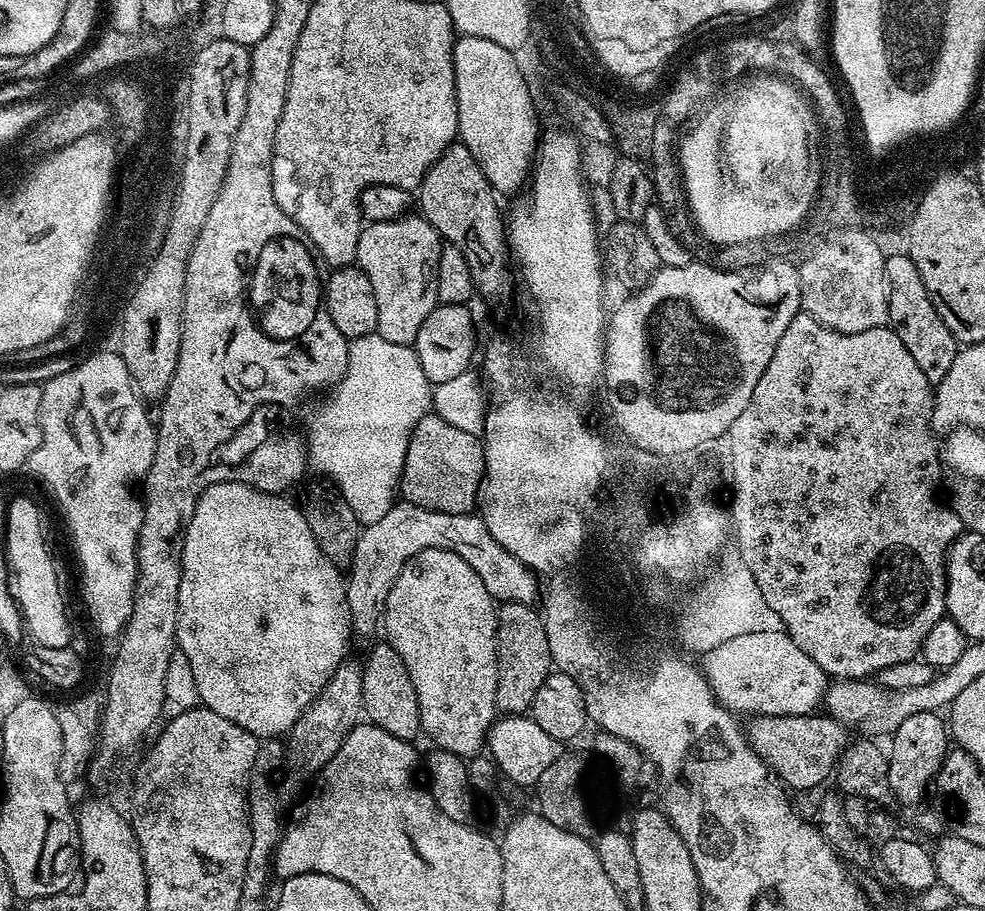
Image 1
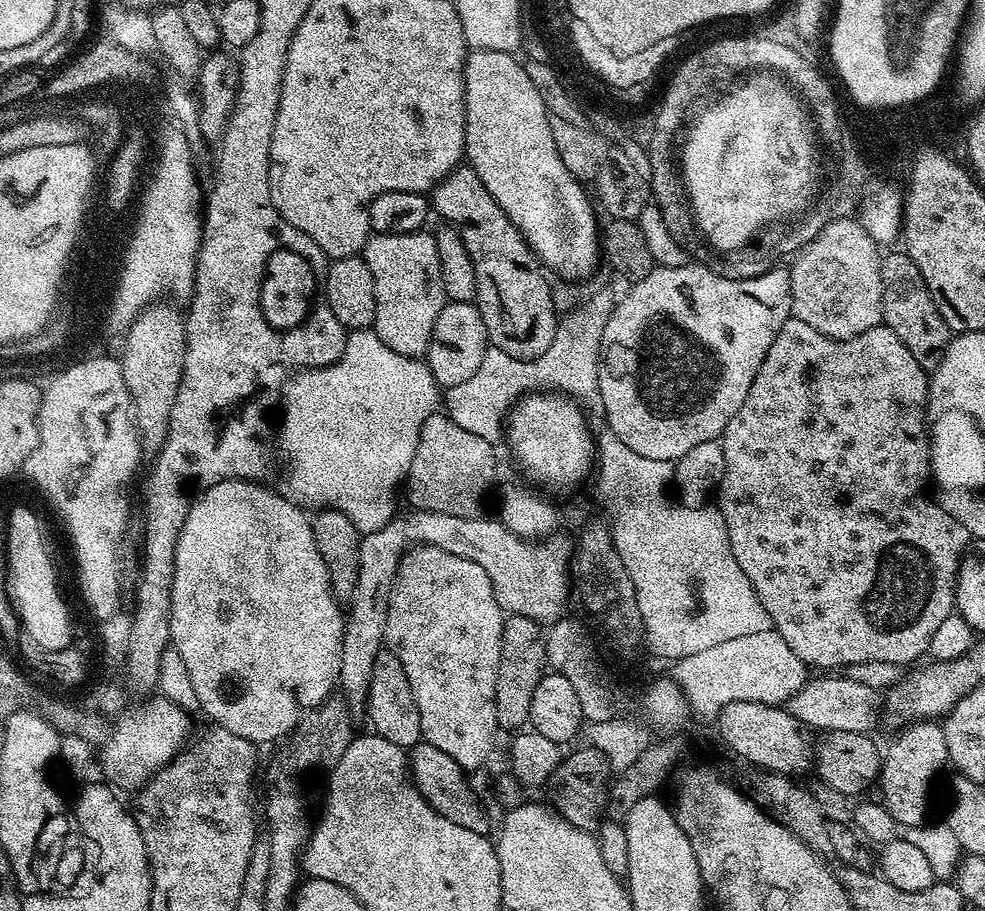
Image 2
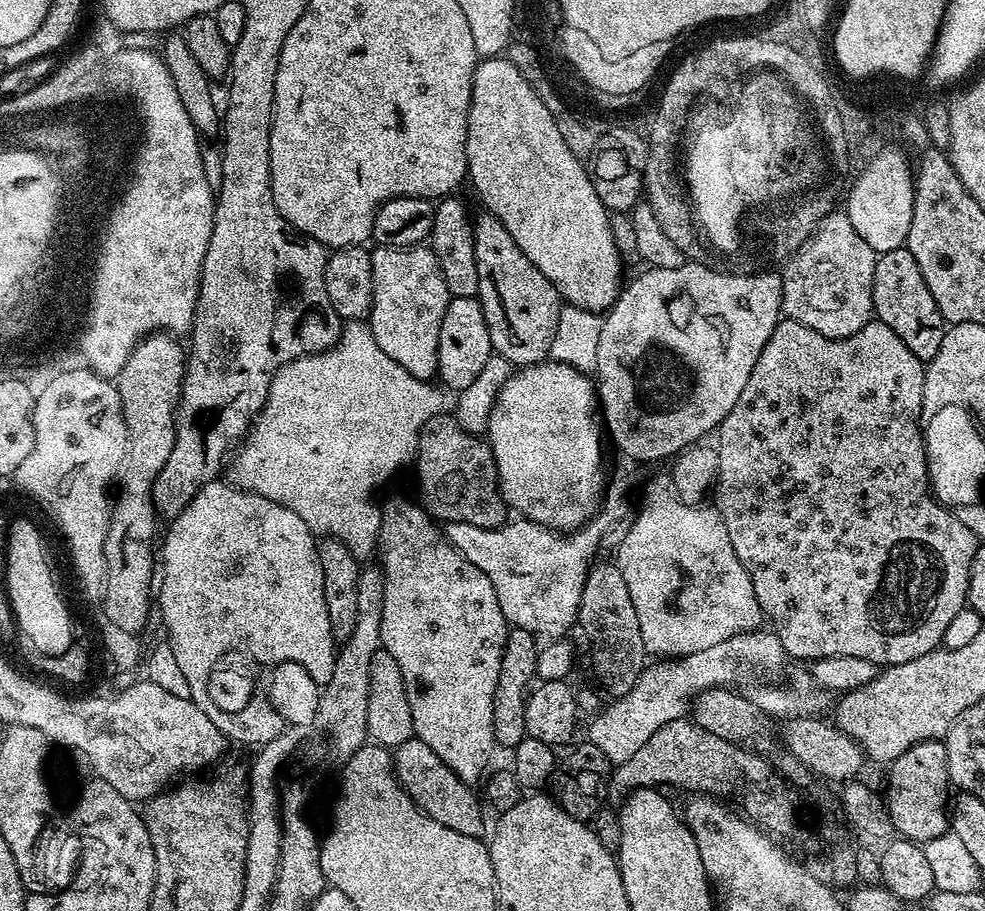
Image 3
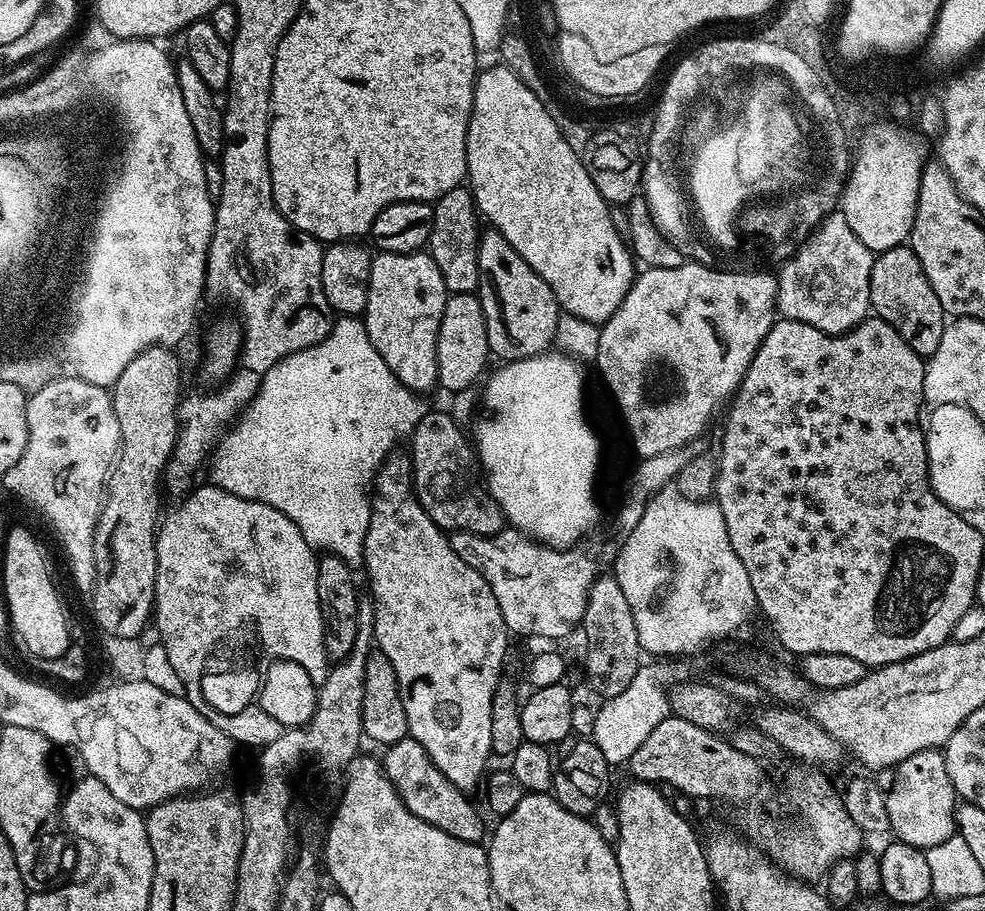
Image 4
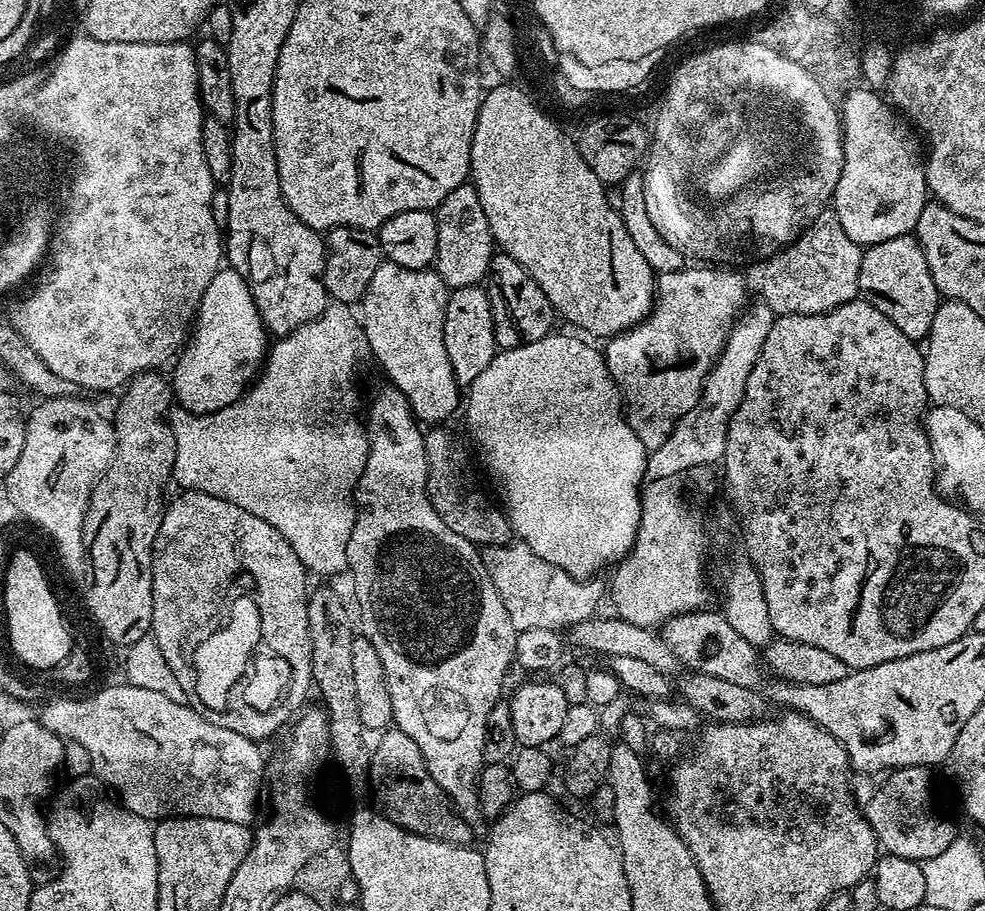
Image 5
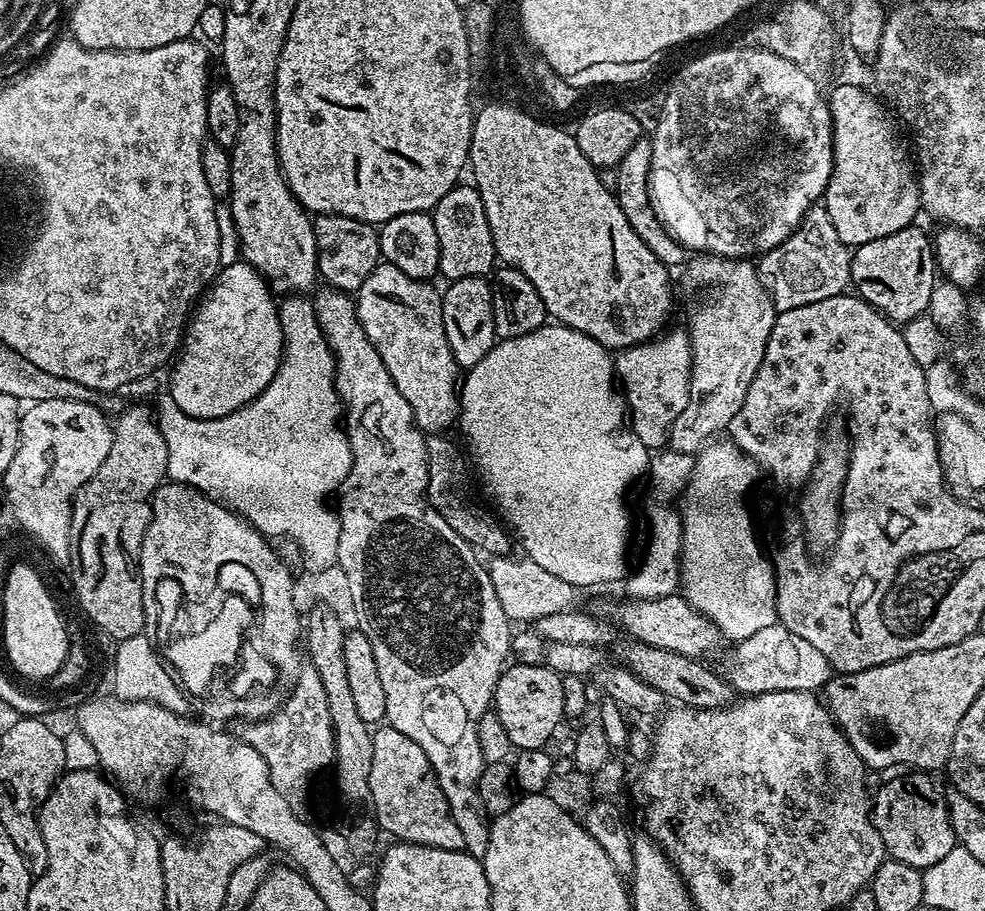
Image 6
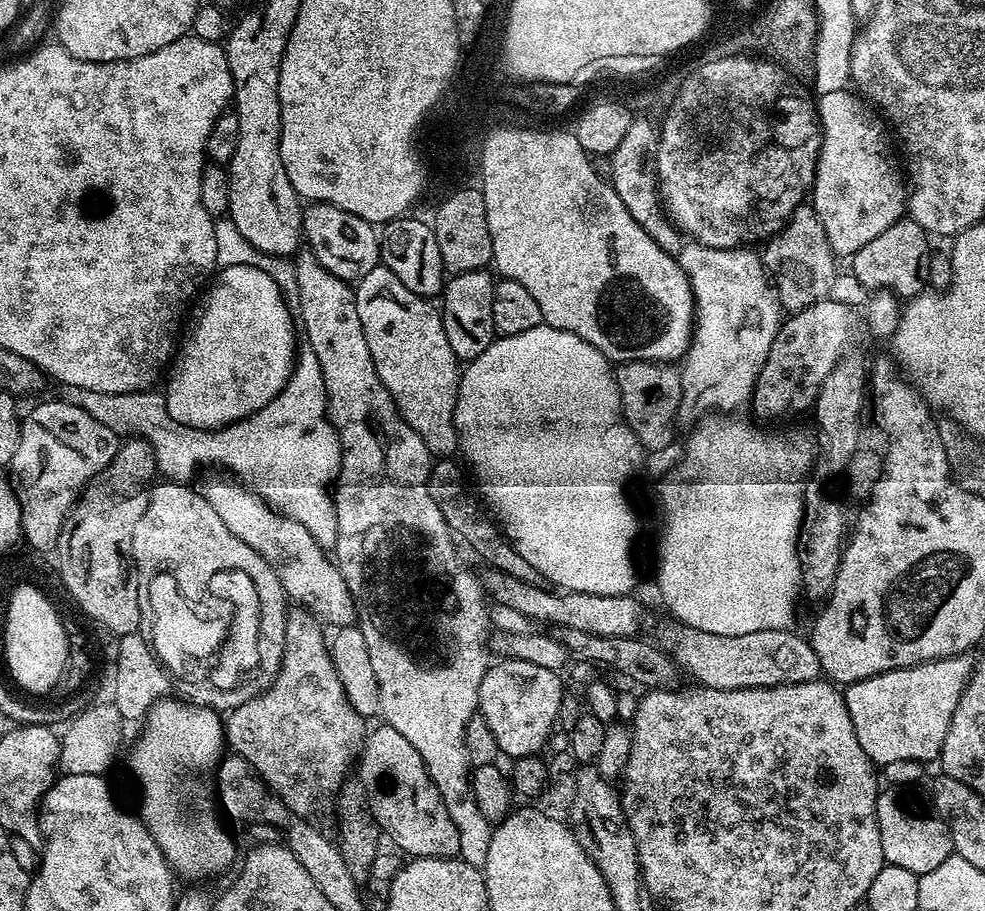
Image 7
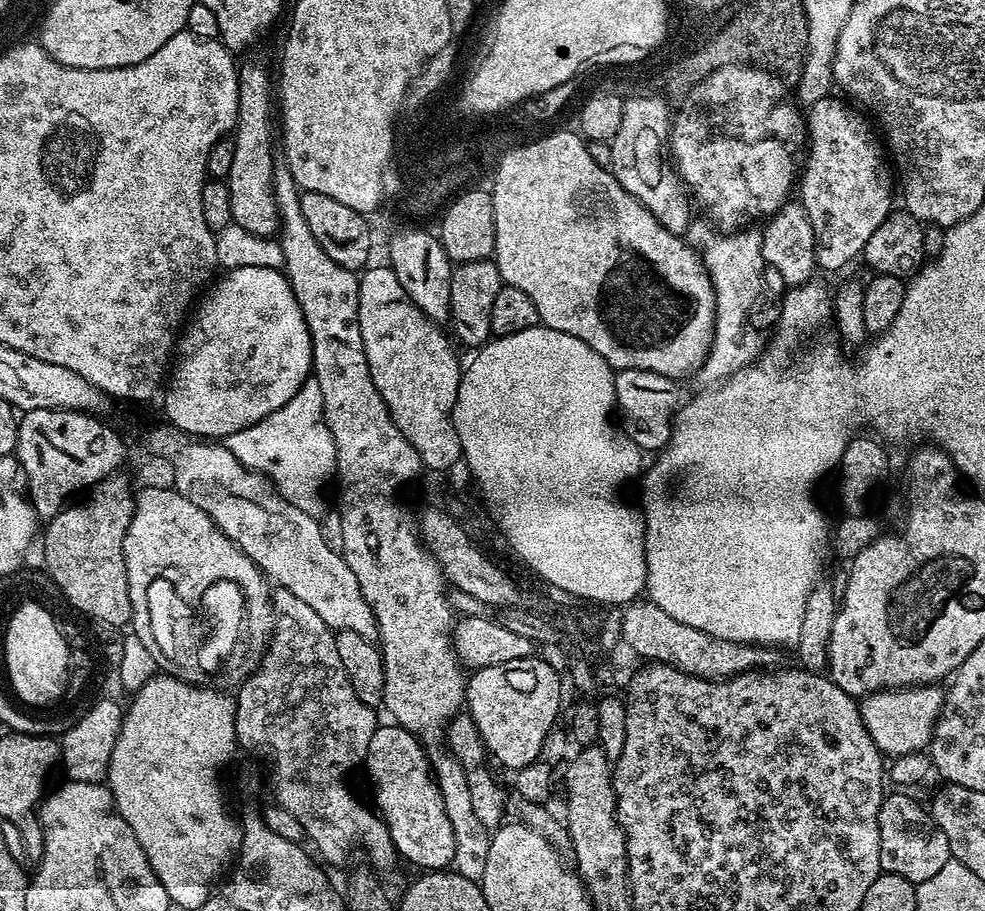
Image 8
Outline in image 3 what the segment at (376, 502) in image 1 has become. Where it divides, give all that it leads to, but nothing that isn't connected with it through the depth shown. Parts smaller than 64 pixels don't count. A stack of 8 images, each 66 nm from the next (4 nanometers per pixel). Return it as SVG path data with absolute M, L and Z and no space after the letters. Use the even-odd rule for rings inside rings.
M354 320L345 323L340 330L340 336L336 340L336 345L328 348L324 352L315 352L313 356L300 356L297 360L292 360L289 364L284 364L274 375L268 387L268 397L260 411L255 413L252 426L248 430L248 435L244 437L242 443L235 449L232 460L231 483L237 488L243 488L246 492L253 492L262 498L270 498L270 502L278 502L286 506L286 510L292 510L306 522L306 526L320 538L331 538L340 540L357 558L364 558L368 551L373 551L380 533L380 513L382 511L379 503L372 501L372 495L376 492L379 484L384 484L392 475L395 474L396 468L404 464L404 460L411 461L416 454L418 438L422 426L431 416L439 416L445 411L444 400L438 393L432 389L433 385L427 380L414 378L402 366L398 366L390 354L382 351L382 346L374 342L374 334L371 327L364 320Z

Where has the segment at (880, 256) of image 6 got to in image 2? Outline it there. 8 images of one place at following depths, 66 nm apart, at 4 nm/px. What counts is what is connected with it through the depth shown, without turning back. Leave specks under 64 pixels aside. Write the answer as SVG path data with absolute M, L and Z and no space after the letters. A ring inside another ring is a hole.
M897 250L890 255L887 253L881 259L880 269L882 270L883 327L894 330L894 334L902 338L906 350L914 354L918 366L922 366L929 374L935 372L946 354L949 342L952 341L954 335L952 329L948 327L946 318L938 314L938 306L934 306L934 298L922 278L921 271L906 252Z

